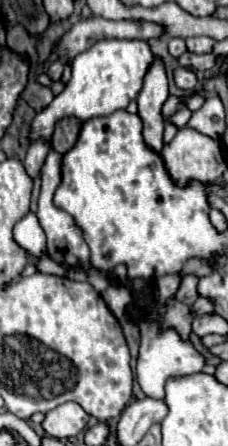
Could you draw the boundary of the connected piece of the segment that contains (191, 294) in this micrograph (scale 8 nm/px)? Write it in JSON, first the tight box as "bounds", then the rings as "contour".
{"bounds":[176,274,198,306],"contour":[[[186,274],[184,280],[182,280],[182,286],[180,286],[178,294],[176,294],[176,298],[178,298],[180,302],[186,302],[188,306],[192,306],[194,300],[198,298],[198,292],[196,292],[196,284],[198,284],[198,281],[198,276],[194,276],[194,274]]]}

